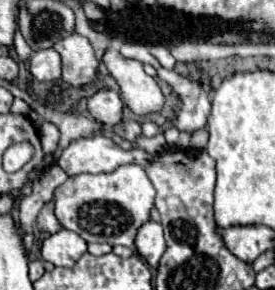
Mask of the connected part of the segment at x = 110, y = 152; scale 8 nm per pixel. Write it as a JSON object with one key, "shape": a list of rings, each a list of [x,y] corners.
{"shape":[[[93,135],[69,143],[69,147],[63,149],[57,165],[67,175],[81,175],[81,173],[113,171],[125,163],[149,165],[149,161],[151,161],[149,153],[143,149],[123,151],[109,137]]]}

